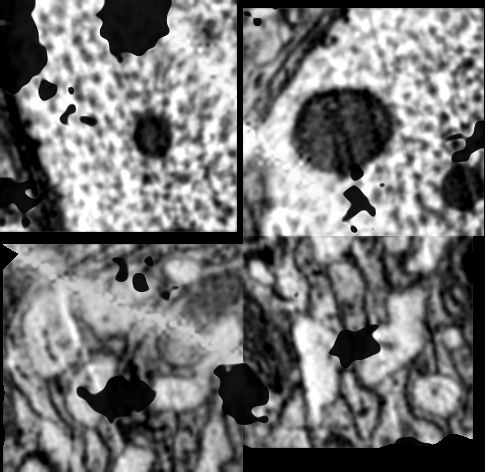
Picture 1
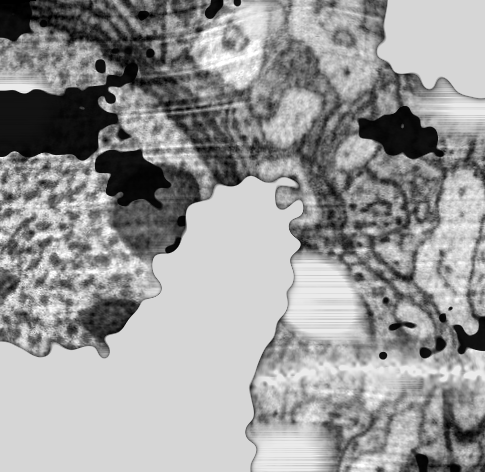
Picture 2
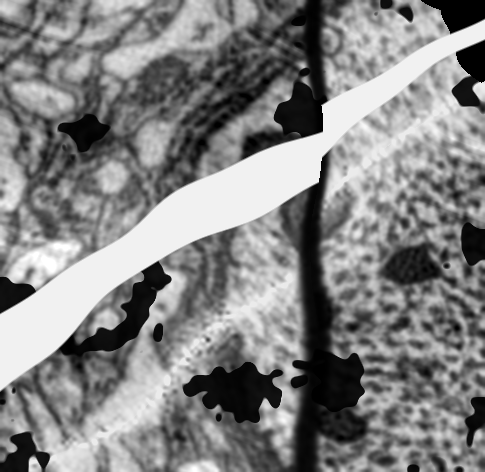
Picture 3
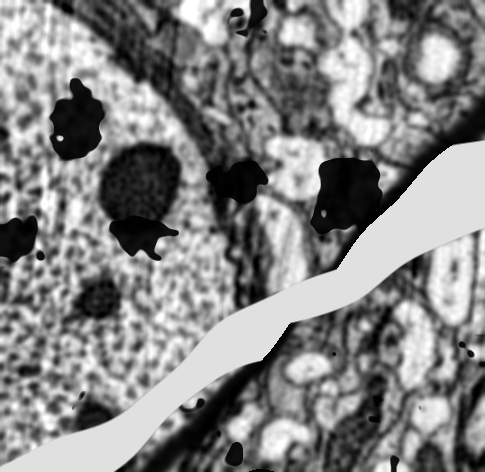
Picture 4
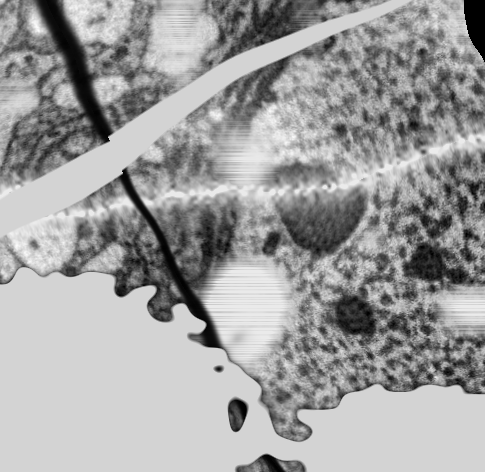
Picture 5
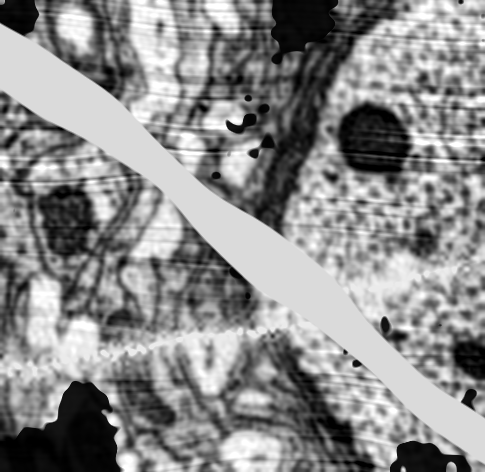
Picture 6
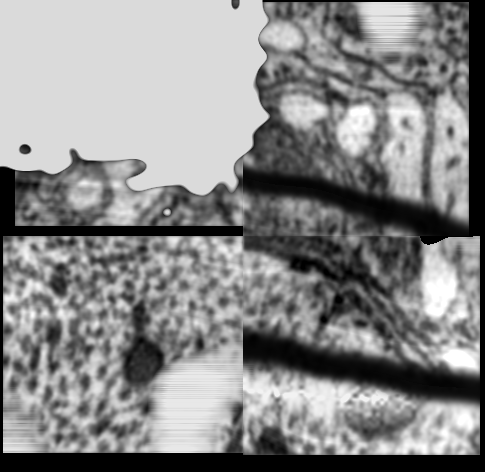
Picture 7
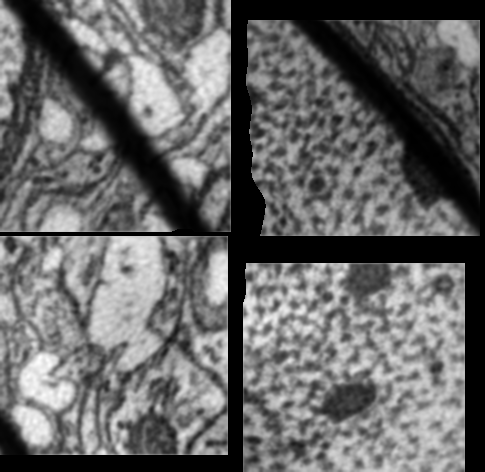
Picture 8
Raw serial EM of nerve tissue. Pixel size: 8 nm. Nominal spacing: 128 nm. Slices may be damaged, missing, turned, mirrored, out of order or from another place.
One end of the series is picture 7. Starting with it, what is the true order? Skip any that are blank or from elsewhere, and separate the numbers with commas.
7, 1, 3, 5, 2, 4, 8, 6

